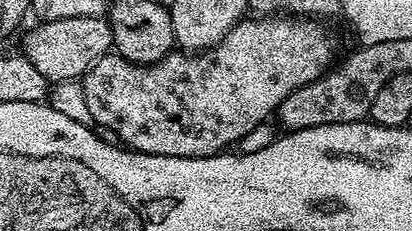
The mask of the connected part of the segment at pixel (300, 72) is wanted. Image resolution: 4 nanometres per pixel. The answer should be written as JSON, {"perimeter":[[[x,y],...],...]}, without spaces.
{"perimeter":[[[250,16],[235,26],[208,52],[191,56],[186,52],[171,52],[166,57],[150,65],[138,65],[124,59],[117,52],[106,54],[96,65],[89,70],[81,79],[82,98],[86,101],[86,110],[90,113],[91,123],[99,122],[103,126],[103,131],[111,130],[115,134],[113,137],[119,143],[125,144],[131,150],[138,150],[141,154],[159,154],[160,156],[180,156],[181,158],[209,158],[212,154],[221,154],[233,142],[238,142],[241,138],[246,138],[266,117],[273,115],[278,109],[278,105],[286,99],[296,88],[304,88],[304,84],[312,84],[331,69],[332,61],[330,57],[334,54],[334,42],[330,39],[330,34],[325,30],[323,23],[318,20],[307,20],[302,16]]]}

